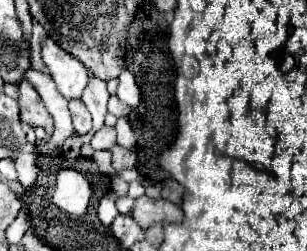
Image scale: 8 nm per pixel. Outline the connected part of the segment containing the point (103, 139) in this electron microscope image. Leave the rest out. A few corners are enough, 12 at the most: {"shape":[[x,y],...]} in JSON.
{"shape":[[103,126],[91,140],[93,150],[115,146],[115,128]]}

